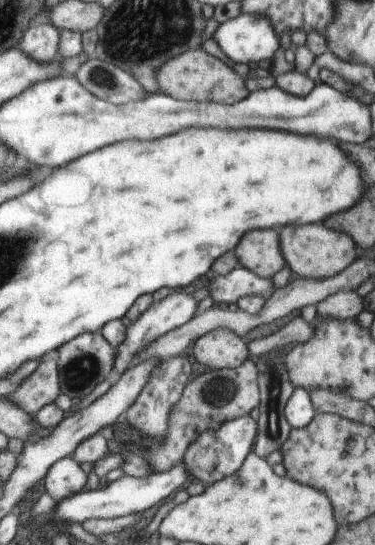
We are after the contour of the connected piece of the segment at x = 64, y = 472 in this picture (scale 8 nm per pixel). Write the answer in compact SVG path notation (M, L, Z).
M71 455L55 462L46 473L45 489L55 500L79 493L87 485L87 474Z

